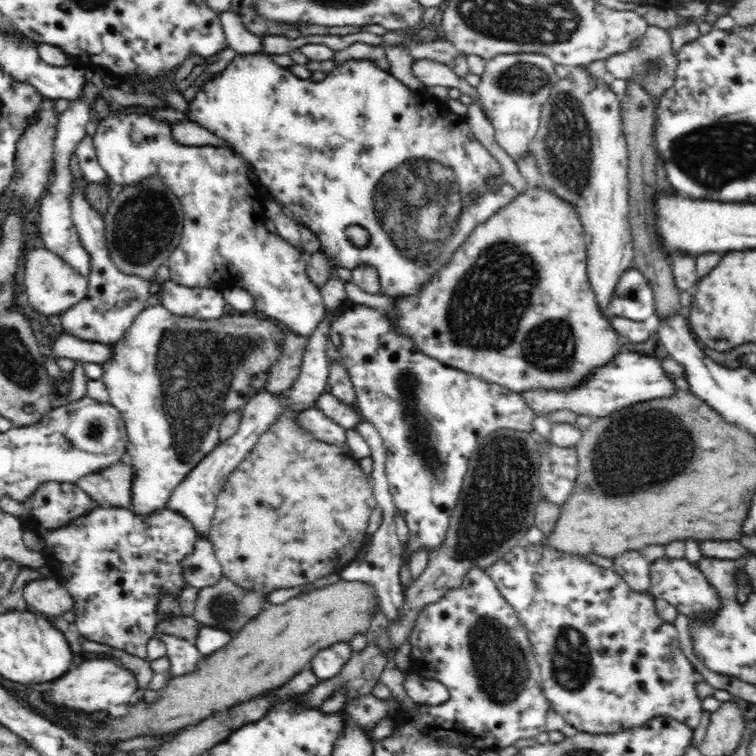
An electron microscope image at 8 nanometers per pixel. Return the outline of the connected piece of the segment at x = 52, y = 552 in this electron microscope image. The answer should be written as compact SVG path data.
M98 506L72 519L68 526L46 530L41 536L45 541L44 557L54 570L55 580L69 591L73 599L70 610L75 614L74 623L83 638L145 659L148 640L158 636L155 630L157 622L162 619L157 612L160 596L173 594L179 597L186 588L182 560L192 554L198 536L192 522L170 509L162 509L144 521L131 508Z

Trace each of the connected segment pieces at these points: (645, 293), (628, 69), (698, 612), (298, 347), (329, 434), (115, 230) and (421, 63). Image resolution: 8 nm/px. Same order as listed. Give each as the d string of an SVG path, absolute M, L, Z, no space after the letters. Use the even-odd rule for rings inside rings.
M630 268L621 274L614 290L614 296L608 304L608 319L621 316L644 322L655 314L653 290L638 268Z
M650 25L641 38L638 47L627 52L614 54L607 60L608 77L613 79L639 80L644 91L652 98L661 96L666 89L674 86L676 70L678 70L678 56L674 55L674 47L669 30Z
M665 557L656 560L650 566L650 583L652 597L664 599L689 620L710 620L722 608L720 594L710 585L710 581L704 577L696 564L685 558L674 560Z
M288 330L282 342L280 358L270 366L264 390L274 395L285 395L295 383L301 371L308 339Z
M312 406L300 411L295 421L314 438L331 445L343 446L346 444L346 429L333 420L330 420L321 410Z
M153 177L145 179L141 185L119 187L113 194L112 204L108 206L103 219L105 226L105 241L110 259L114 265L126 274L136 274L153 282L155 270L166 264L167 258L178 246L183 231L183 212L178 202L179 198L166 187L164 179Z
M415 60L413 62L414 77L417 77L424 87L443 86L458 88L462 94L468 94L475 101L478 100L477 88L469 86L465 78L458 77L447 64L434 60Z

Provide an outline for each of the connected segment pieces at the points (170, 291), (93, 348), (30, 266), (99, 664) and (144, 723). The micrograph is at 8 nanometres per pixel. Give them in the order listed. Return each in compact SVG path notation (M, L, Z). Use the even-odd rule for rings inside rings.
M172 279L162 283L160 304L178 316L195 316L202 320L218 320L224 315L222 290L178 285Z
M61 333L52 343L49 354L54 360L62 357L70 358L72 361L102 365L112 356L112 345L91 343L68 333Z
M34 248L24 256L24 285L30 304L38 312L57 319L63 312L72 308L86 296L88 279L78 273L62 257L46 248Z
M106 658L106 660L86 660L76 670L66 672L62 678L54 680L52 686L42 694L42 698L52 706L64 706L68 710L80 712L100 712L106 710L110 704L126 704L132 700L132 694L138 690L136 678L132 672L124 670L120 662Z
M344 579L328 584L324 588L307 591L294 598L290 598L283 604L269 604L262 608L262 614L254 618L254 622L248 622L236 636L234 640L218 650L218 654L204 658L198 662L198 672L194 674L184 674L176 676L168 682L168 686L158 694L158 700L152 706L140 704L130 706L130 714L122 718L114 718L110 726L106 728L80 728L78 736L86 738L90 742L118 742L118 740L128 740L134 736L142 734L166 734L190 724L196 724L210 716L214 710L224 710L230 708L238 702L246 702L264 695L266 690L277 689L281 684L286 684L295 674L311 666L312 658L318 654L319 650L328 648L334 643L349 642L356 634L365 635L370 629L372 614L380 609L378 604L379 597L375 592L374 586L364 581L347 581Z

